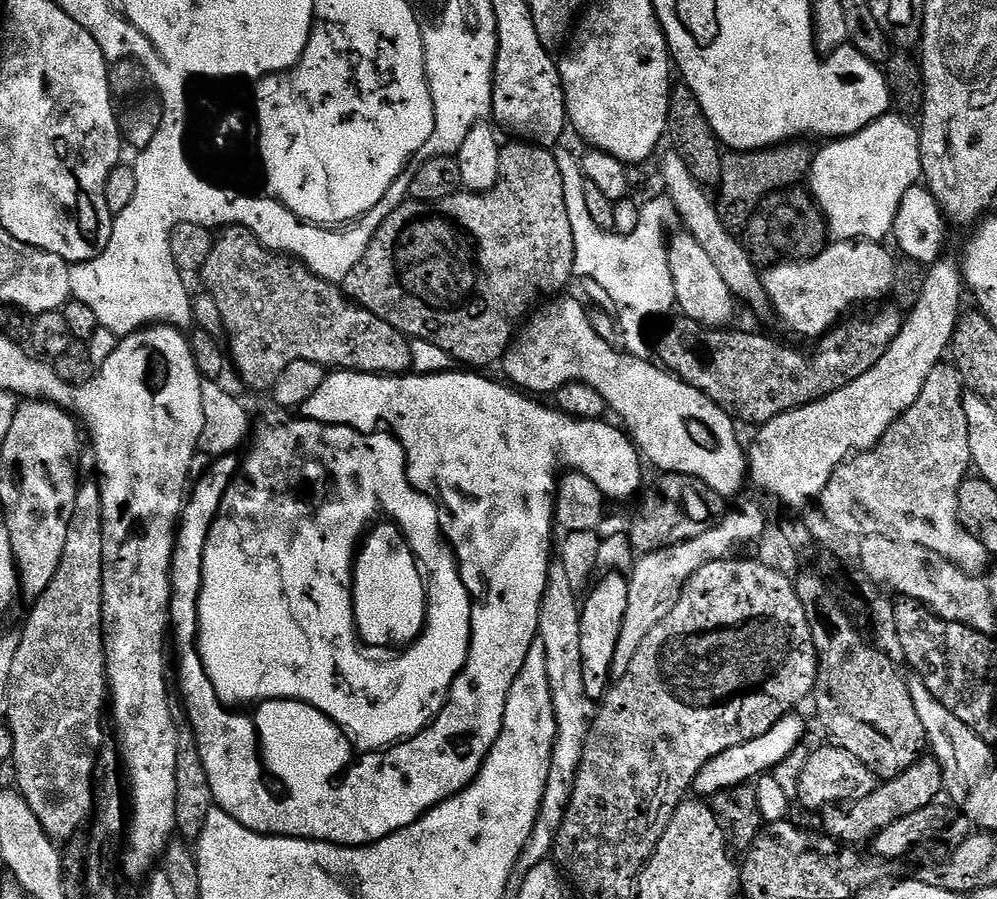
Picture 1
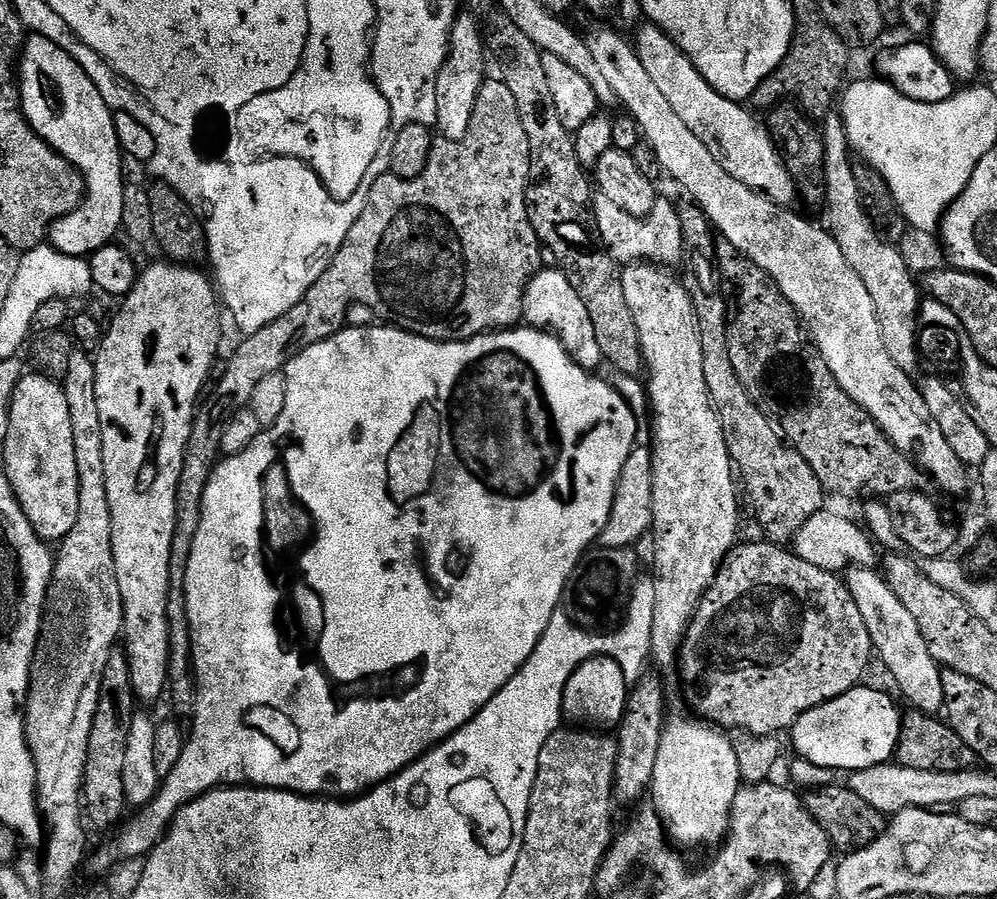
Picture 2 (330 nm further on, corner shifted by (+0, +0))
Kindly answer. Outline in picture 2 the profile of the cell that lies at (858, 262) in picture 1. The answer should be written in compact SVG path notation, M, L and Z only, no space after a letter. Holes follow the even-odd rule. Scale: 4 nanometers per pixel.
M600 194L594 200L594 215L601 245L608 255L621 266L631 266L645 258L664 266L676 266L672 264L678 263L680 256L682 260L685 255L677 205L675 203L672 205L664 198L657 199L654 210L650 210L648 216L635 216L622 210L622 206L618 206L617 203L610 202L608 196Z

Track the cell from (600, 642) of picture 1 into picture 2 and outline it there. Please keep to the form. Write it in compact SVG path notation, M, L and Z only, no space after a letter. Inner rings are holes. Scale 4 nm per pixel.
M591 656L566 682L563 719L580 730L616 730L628 709L630 681L615 656Z

